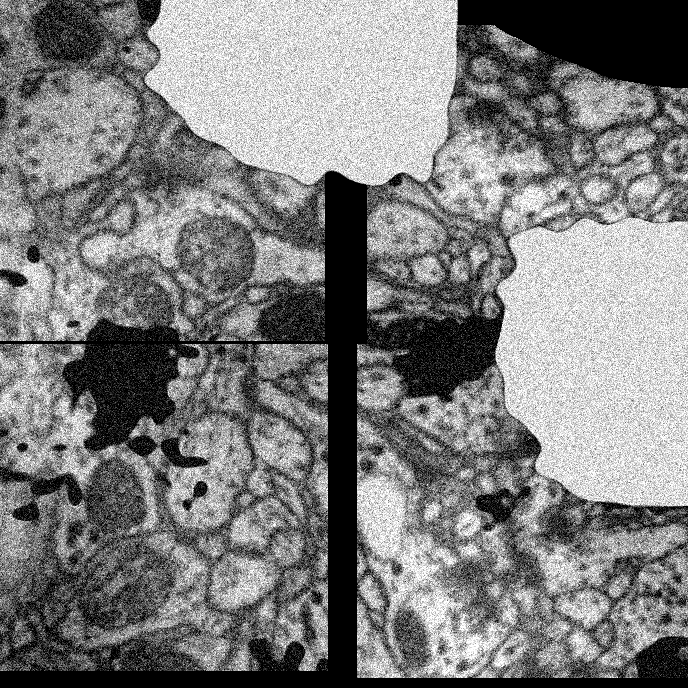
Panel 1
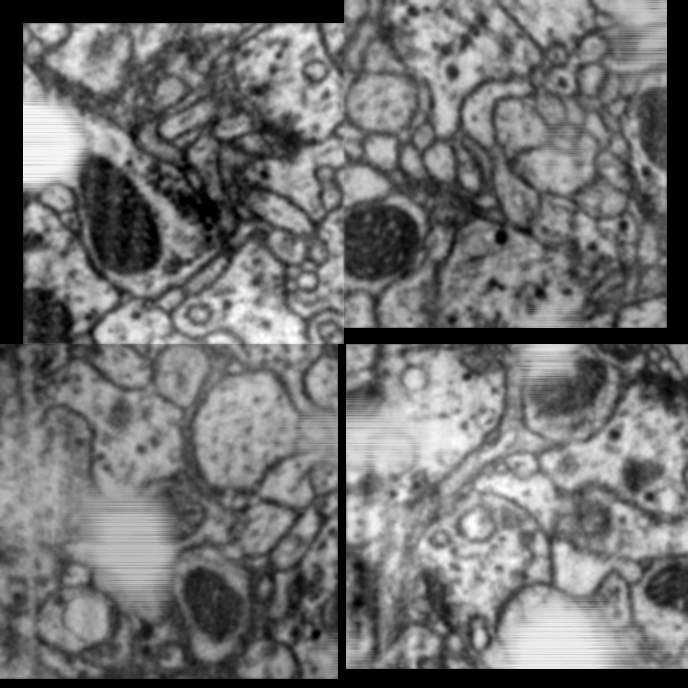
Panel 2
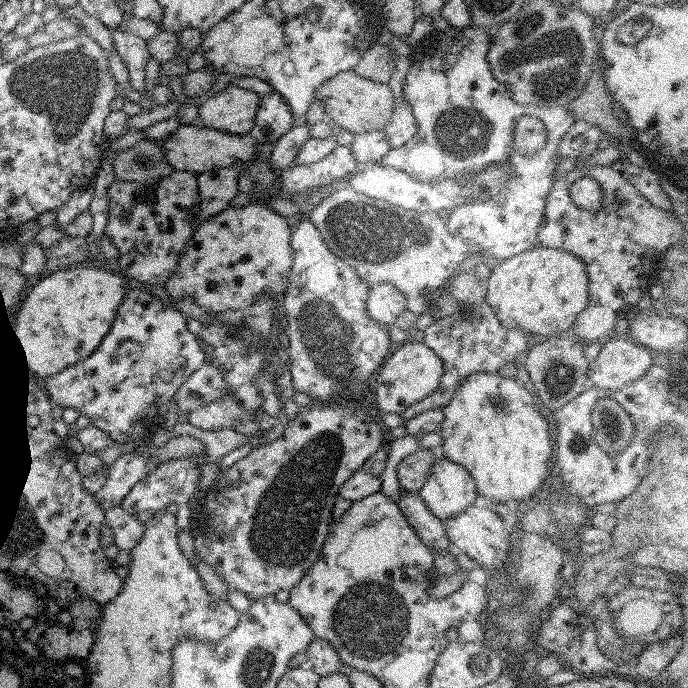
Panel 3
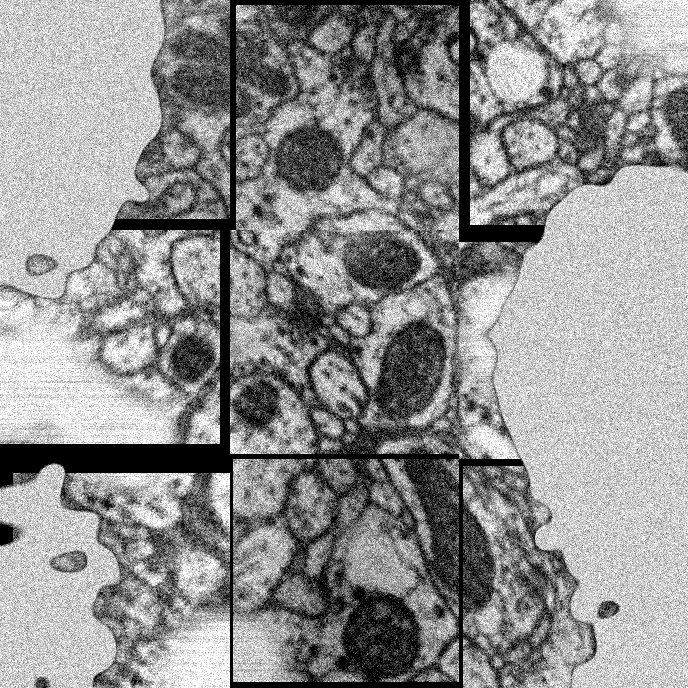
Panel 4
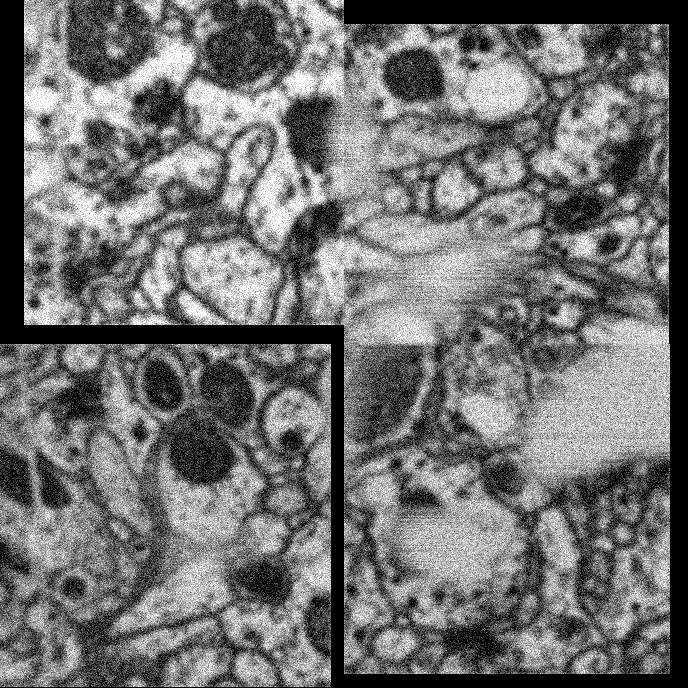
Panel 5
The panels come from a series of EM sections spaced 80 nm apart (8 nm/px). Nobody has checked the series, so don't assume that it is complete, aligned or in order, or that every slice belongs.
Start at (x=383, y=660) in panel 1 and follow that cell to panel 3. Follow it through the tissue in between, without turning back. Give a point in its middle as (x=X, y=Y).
(x=367, y=595)

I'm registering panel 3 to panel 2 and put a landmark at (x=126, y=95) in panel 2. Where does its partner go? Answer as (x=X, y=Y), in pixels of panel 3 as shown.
(x=296, y=377)

